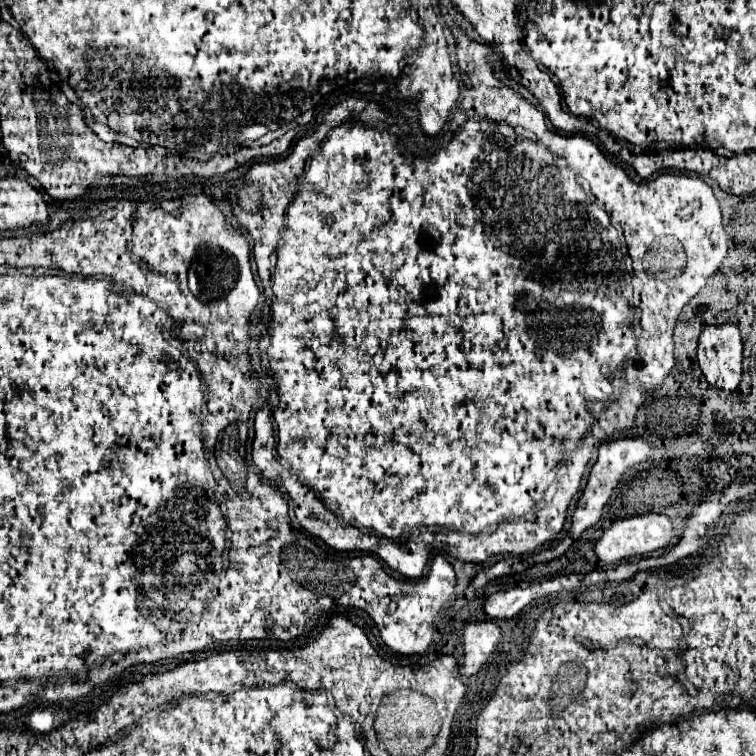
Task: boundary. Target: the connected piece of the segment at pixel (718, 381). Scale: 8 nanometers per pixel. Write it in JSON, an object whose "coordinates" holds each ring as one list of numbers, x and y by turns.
{"coordinates":[[733,323,705,327,699,335,697,361,713,387,735,391,743,377,743,339,739,327]]}

